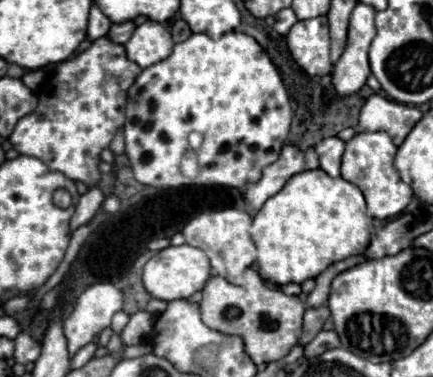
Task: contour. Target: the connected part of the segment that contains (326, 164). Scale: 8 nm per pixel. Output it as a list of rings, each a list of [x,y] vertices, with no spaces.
[[[337,136],[325,138],[325,140],[317,146],[317,154],[319,154],[321,168],[323,168],[329,176],[339,176],[343,152],[345,152],[345,142],[343,142],[341,138],[337,138]]]

